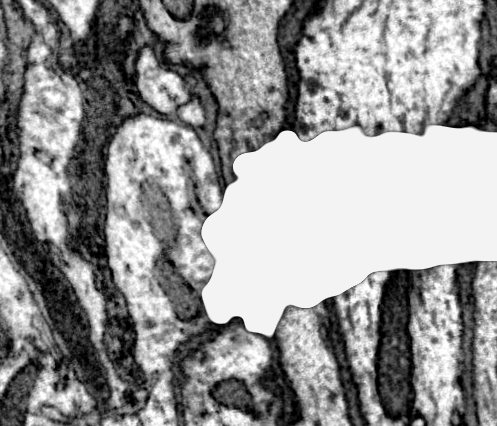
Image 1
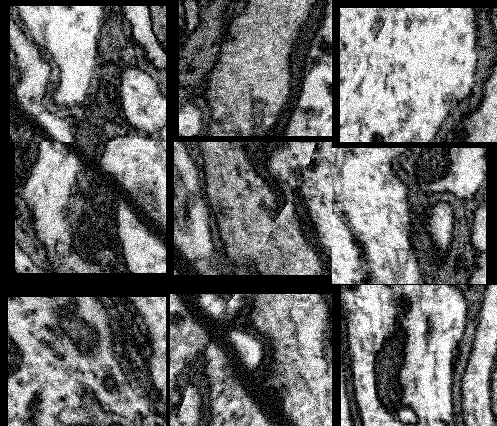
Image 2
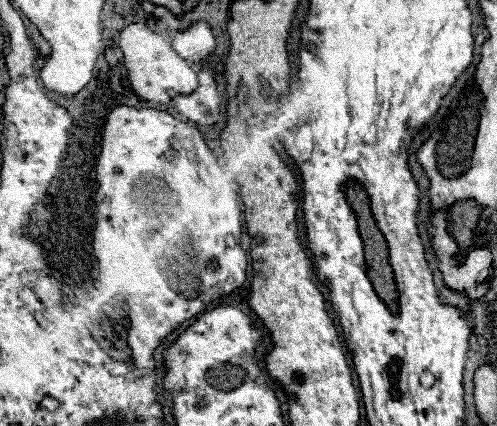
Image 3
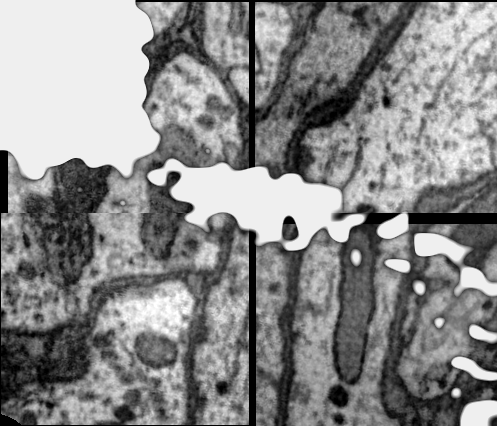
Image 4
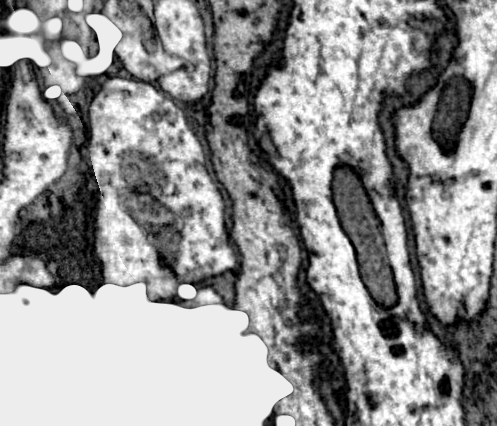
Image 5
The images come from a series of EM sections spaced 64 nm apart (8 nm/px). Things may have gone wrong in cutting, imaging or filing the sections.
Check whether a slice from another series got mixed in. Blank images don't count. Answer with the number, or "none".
none

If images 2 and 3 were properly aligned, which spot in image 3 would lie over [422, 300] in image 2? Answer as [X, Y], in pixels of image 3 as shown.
[422, 303]

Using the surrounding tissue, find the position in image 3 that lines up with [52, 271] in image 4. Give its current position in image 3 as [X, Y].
[96, 342]

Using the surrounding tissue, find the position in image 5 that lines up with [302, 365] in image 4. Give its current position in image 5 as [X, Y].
[343, 314]

